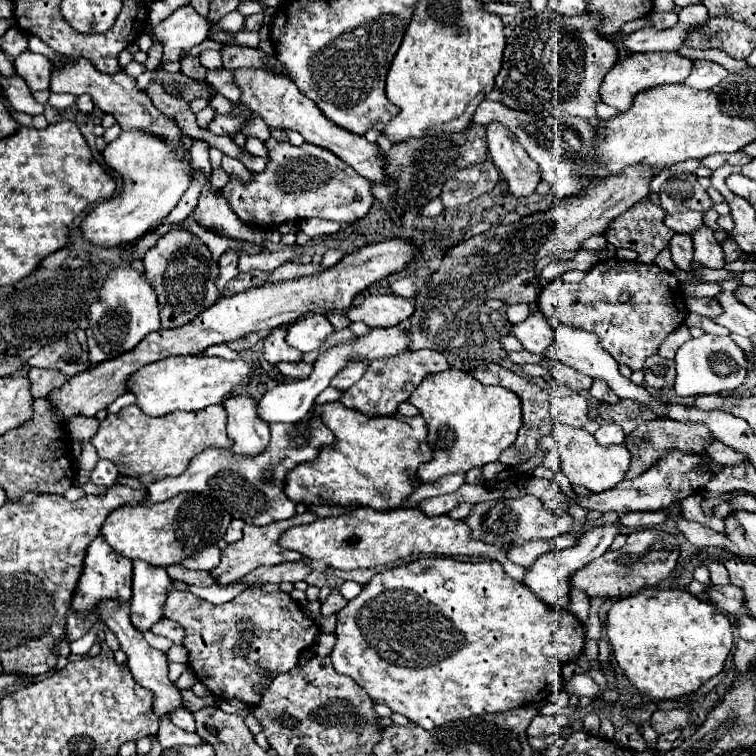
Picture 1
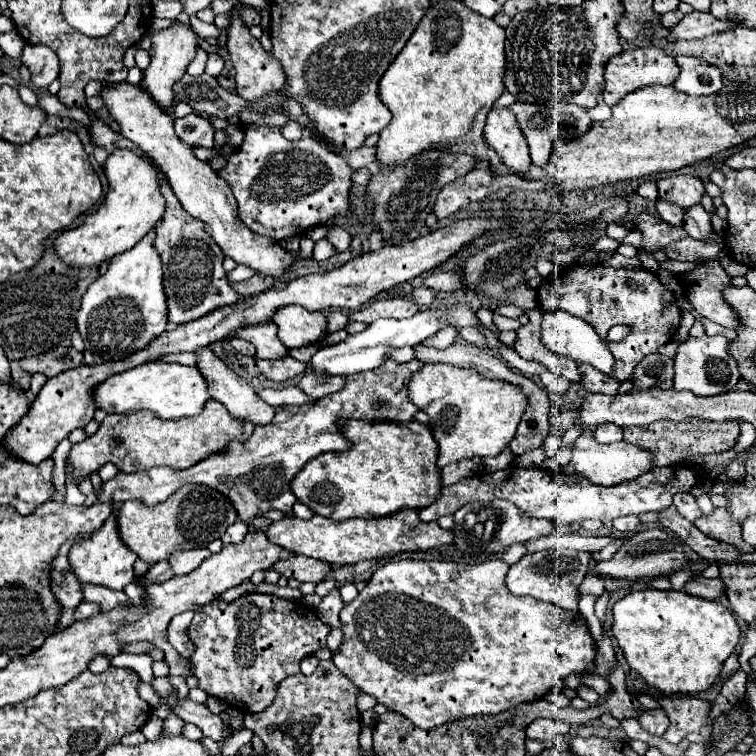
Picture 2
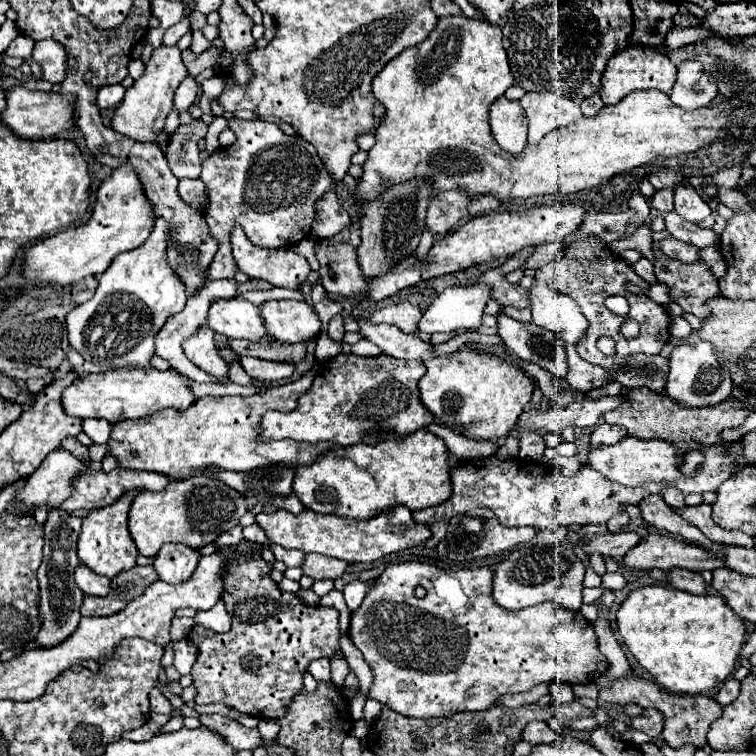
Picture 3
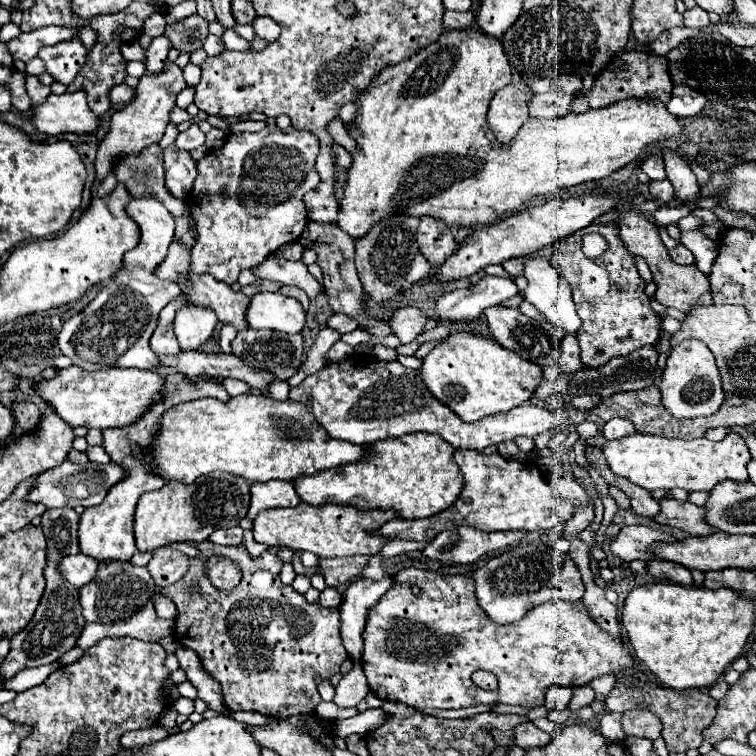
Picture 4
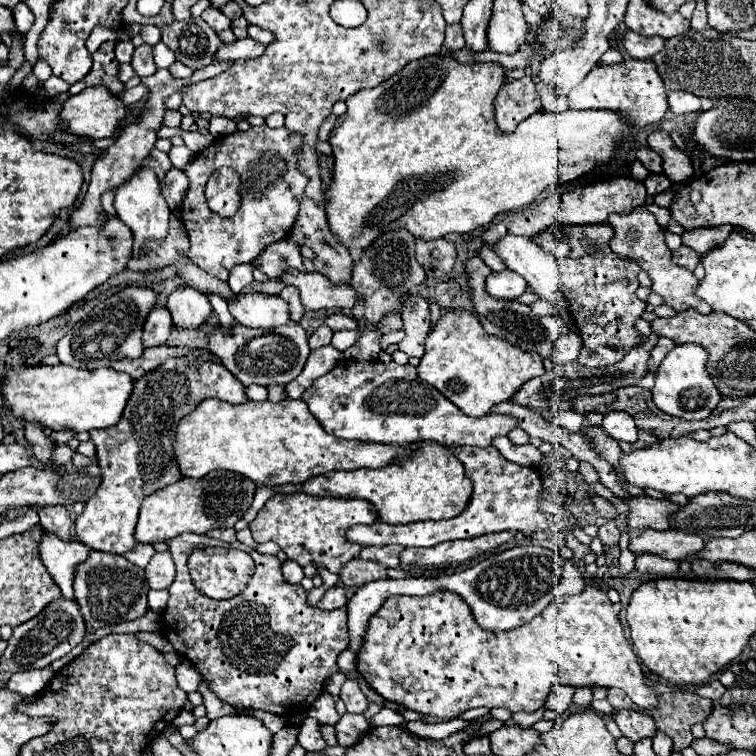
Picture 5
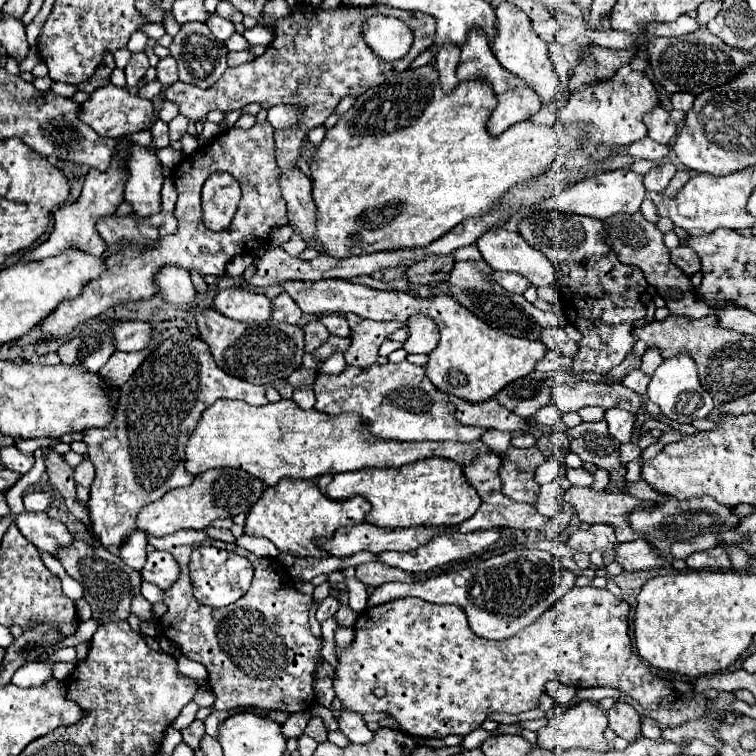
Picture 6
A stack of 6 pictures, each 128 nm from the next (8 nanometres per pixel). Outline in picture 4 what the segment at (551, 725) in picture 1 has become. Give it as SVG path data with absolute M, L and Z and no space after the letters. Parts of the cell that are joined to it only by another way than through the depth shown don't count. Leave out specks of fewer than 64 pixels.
M532 722L516 726L516 742L514 742L516 746L524 746L528 750L534 746L544 746L548 742L550 742L550 734L538 730Z

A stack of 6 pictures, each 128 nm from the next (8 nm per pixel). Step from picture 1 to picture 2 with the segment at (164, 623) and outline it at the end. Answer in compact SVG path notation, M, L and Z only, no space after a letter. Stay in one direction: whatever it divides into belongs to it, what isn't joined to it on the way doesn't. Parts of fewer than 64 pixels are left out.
M182 612L174 616L172 622L168 624L168 642L184 658L190 658L190 654L194 652L194 644L188 638L188 626L190 626L192 616L194 616L192 612Z

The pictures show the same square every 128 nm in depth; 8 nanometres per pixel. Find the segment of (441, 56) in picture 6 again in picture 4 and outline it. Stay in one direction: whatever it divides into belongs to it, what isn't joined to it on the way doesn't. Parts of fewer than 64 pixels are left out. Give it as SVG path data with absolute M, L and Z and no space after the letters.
M446 10L444 12L444 28L470 28L474 24L474 14L472 12L456 12L456 10Z

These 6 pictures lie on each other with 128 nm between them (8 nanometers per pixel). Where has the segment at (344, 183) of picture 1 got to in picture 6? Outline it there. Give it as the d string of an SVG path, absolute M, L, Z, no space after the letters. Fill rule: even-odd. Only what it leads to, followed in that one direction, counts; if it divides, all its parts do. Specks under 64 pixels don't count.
M264 120L256 122L250 130L230 128L218 134L214 140L200 146L194 154L184 156L184 160L174 170L174 184L178 190L176 202L176 218L178 218L178 232L176 236L168 236L168 240L160 240L156 248L148 248L148 252L140 252L138 248L126 248L124 252L116 252L108 256L108 272L100 276L100 280L92 280L88 288L76 298L66 300L44 320L42 334L46 338L58 338L70 334L74 326L80 322L100 316L108 308L128 302L128 300L142 300L156 294L156 274L166 266L178 266L188 272L196 270L202 276L220 278L224 276L224 266L238 254L246 254L258 250L268 244L272 228L286 226L286 200L280 192L280 168L276 164L276 148L274 148L274 128ZM212 172L230 172L242 186L242 200L238 204L238 214L234 216L228 230L212 232L204 226L200 190L206 178Z

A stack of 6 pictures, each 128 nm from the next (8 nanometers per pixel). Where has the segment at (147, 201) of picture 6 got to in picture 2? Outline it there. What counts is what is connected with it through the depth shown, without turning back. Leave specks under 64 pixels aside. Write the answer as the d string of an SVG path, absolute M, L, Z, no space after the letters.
M153 229L144 236L144 240L140 240L140 244L124 252L124 256L116 256L116 260L110 262L108 270L88 286L82 298L82 306L76 314L78 330L84 336L86 348L102 356L102 360L124 360L132 352L138 352L144 346L148 346L152 338L160 336L166 330L168 308L166 308L166 296L162 286L162 264L160 264L160 256L154 252L155 238L156 232Z

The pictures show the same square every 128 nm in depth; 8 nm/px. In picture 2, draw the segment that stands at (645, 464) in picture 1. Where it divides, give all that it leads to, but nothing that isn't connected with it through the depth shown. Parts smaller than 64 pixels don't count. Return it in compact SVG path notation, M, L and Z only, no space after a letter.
M688 420L688 422L652 422L648 426L628 426L624 428L624 440L628 444L636 444L642 450L648 450L652 454L654 466L672 466L672 464L684 464L692 456L704 456L704 454L720 454L726 450L732 450L736 444L736 438L740 434L738 422L726 420L726 422L706 422L706 420Z

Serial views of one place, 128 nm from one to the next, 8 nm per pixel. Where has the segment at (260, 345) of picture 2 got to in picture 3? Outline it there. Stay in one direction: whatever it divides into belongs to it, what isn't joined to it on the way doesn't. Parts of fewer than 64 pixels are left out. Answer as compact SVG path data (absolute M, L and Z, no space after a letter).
M240 298L214 302L208 312L208 326L226 338L246 338L250 342L260 342L268 336L260 308Z

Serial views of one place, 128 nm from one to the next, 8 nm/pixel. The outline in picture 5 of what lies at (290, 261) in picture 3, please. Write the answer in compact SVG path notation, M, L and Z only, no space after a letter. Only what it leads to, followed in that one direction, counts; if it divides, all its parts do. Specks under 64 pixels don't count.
M286 270L280 274L284 284L292 284L300 290L300 298L306 310L328 310L328 308L352 308L358 300L352 286L332 286L326 276L318 272L300 272L300 270Z

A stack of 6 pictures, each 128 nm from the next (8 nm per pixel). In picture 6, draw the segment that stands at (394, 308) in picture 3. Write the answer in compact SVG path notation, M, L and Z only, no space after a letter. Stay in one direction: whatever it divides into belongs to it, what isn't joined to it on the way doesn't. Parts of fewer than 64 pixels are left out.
M414 314L408 318L410 338L404 342L404 350L408 354L428 354L438 344L438 326L430 316Z

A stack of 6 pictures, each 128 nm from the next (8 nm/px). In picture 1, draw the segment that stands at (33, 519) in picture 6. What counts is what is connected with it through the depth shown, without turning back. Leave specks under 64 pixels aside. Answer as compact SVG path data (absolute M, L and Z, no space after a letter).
M104 604L104 608L100 608L100 612L104 612L104 624L116 634L118 642L120 642L120 650L124 650L124 654L128 656L128 666L132 670L132 676L138 684L142 684L144 688L152 690L156 696L156 716L162 718L164 714L170 716L172 710L176 710L178 706L182 706L182 696L178 692L178 688L174 688L174 684L168 680L168 664L166 664L166 654L152 648L144 636L140 632L136 632L130 624L128 618L128 608L116 608L116 604Z

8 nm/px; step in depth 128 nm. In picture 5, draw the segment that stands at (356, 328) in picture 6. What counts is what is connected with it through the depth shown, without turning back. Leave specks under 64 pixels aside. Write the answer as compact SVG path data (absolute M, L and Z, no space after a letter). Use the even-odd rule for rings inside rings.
M400 228L380 234L362 254L362 258L354 264L352 270L352 288L358 294L358 302L354 306L354 318L360 326L378 324L378 320L390 310L398 308L400 298L406 290L412 290L424 280L424 268L420 268L414 256L414 236ZM366 328L360 338L356 340L354 346L350 346L344 356L350 358L350 360L376 360L378 358L378 352L380 352L380 346L378 346L378 338L382 334L372 330L372 328Z

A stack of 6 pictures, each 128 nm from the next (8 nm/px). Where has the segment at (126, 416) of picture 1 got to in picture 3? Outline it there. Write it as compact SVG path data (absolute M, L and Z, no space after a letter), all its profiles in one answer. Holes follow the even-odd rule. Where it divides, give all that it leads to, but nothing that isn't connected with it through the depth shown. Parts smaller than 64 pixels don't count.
M314 372L302 374L298 380L288 382L284 386L268 388L266 394L260 396L204 396L198 398L188 412L176 412L172 408L160 410L140 420L122 420L112 424L108 452L116 456L122 468L130 470L148 470L160 472L174 478L192 476L198 470L206 468L222 468L234 472L250 472L254 468L264 468L268 464L286 464L286 466L304 466L312 464L316 456L324 454L332 448L332 444L302 444L292 440L258 440L260 418L266 410L282 410L290 412L296 408L298 398L312 388ZM58 448L28 478L24 492L20 492L20 500L32 506L40 504L48 504L48 508L58 506L72 494L74 480L80 474L84 474L88 466L90 458L80 460L72 456L72 452Z

